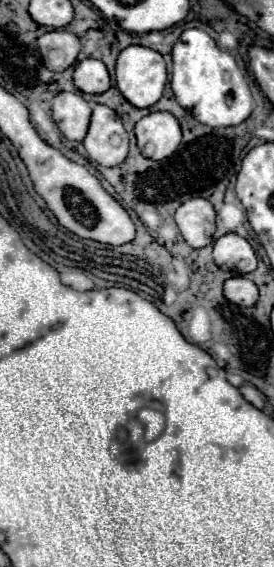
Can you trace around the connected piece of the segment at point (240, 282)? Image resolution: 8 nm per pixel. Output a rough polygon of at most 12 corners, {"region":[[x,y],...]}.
{"region":[[244,276],[224,282],[224,296],[236,306],[254,306],[258,288]]}

